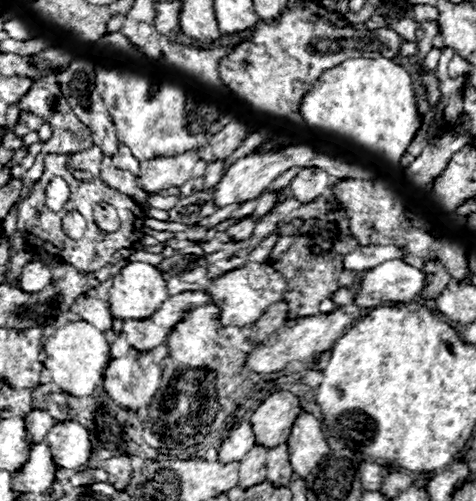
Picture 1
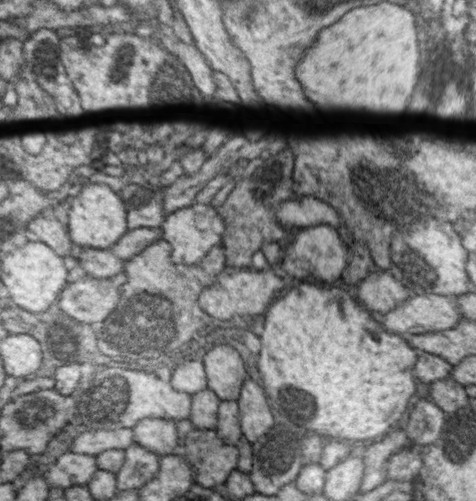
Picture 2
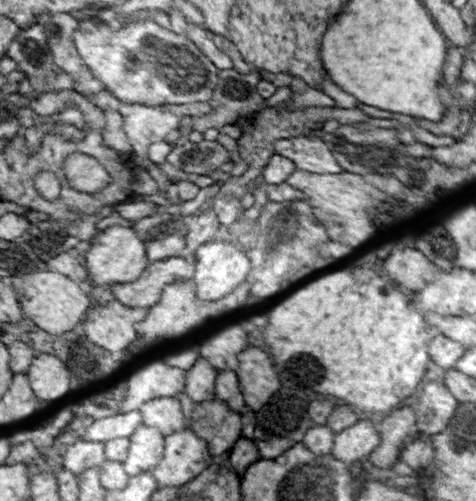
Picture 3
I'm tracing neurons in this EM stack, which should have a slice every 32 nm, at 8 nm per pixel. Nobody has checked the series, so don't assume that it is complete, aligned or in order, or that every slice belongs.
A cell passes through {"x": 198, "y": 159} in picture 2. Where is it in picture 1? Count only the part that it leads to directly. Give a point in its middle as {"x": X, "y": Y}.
{"x": 240, "y": 230}

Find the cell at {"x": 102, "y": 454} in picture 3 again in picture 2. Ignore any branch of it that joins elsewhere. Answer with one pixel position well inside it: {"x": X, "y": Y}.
{"x": 70, "y": 470}

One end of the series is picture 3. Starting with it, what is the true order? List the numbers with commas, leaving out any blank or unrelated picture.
3, 1, 2

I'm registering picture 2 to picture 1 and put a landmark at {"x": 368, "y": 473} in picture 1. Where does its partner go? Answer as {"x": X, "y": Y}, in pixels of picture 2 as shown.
{"x": 310, "y": 445}

